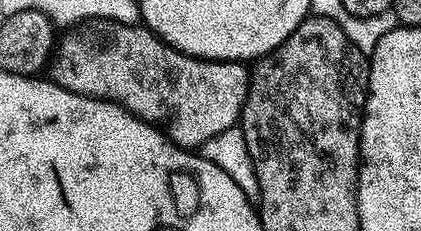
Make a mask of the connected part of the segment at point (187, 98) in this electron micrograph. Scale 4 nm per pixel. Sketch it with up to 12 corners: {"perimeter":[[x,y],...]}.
{"perimeter":[[141,24],[66,32],[51,79],[186,150],[240,121],[236,60]]}

